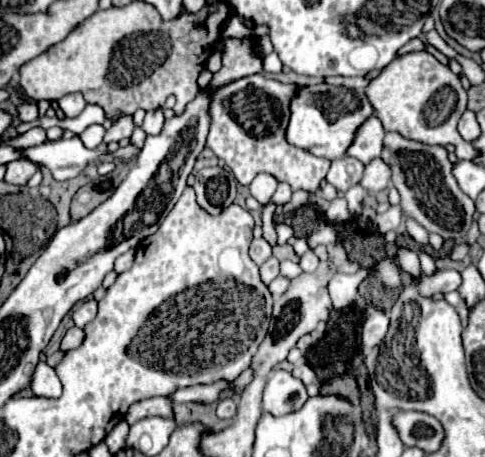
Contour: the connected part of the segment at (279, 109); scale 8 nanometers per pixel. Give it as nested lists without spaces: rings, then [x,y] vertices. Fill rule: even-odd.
[[[251,74],[209,92],[211,126],[207,148],[217,158],[225,160],[241,186],[249,186],[257,174],[267,172],[279,182],[287,182],[293,192],[307,190],[315,194],[319,190],[331,162],[295,148],[285,140],[291,116],[289,104],[301,88],[303,86],[299,84],[283,84],[279,80],[265,78],[263,74]]]

